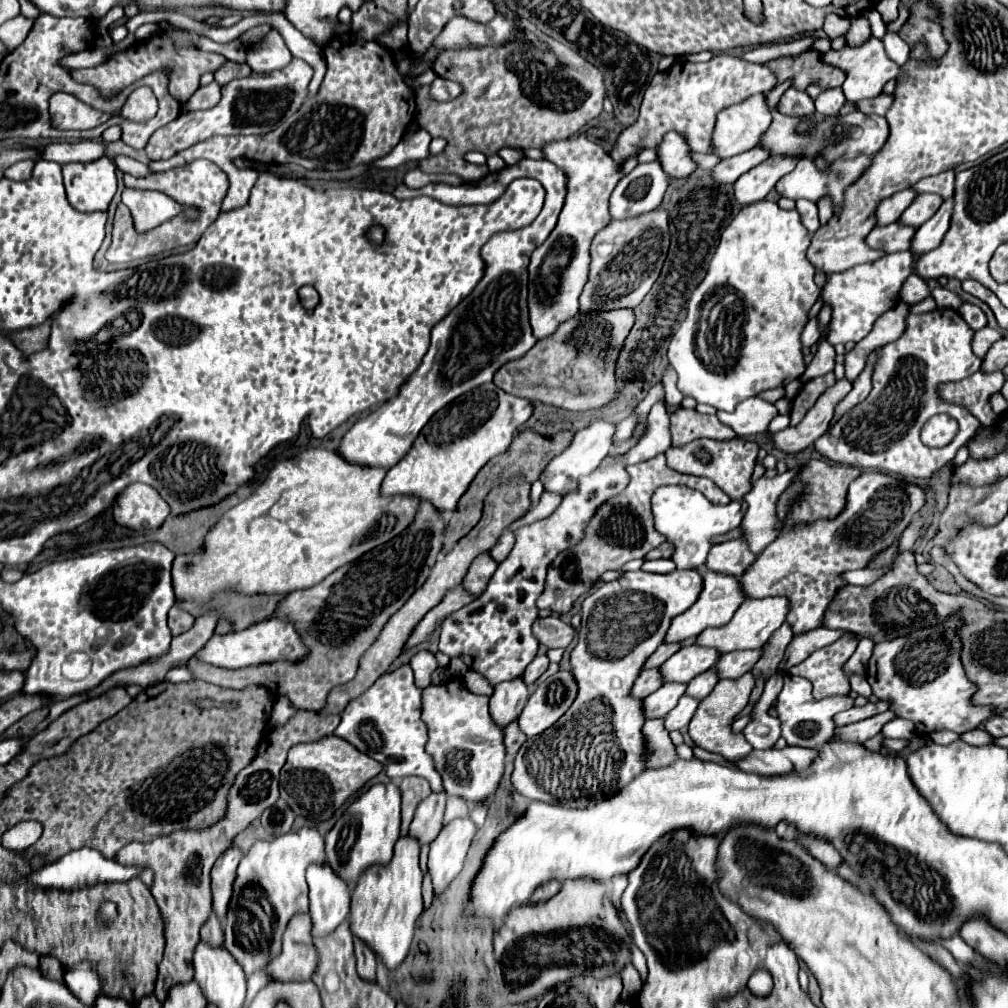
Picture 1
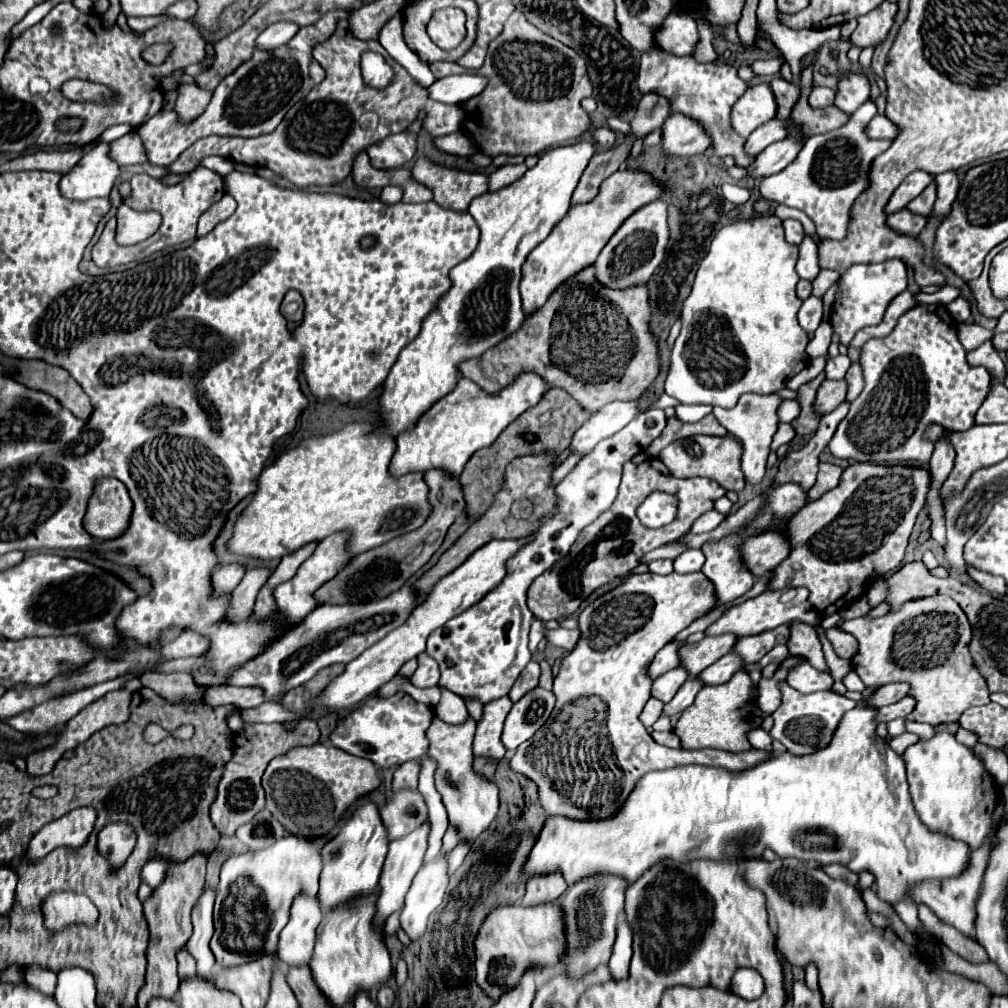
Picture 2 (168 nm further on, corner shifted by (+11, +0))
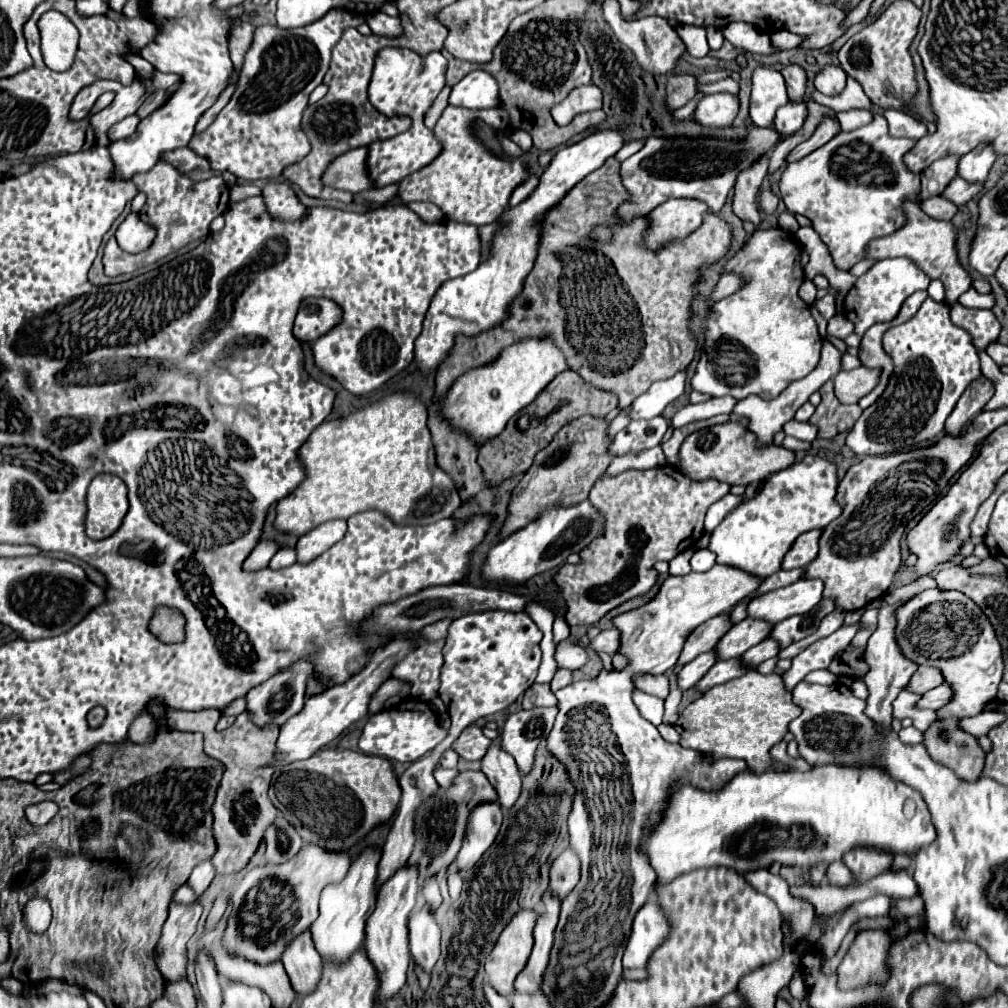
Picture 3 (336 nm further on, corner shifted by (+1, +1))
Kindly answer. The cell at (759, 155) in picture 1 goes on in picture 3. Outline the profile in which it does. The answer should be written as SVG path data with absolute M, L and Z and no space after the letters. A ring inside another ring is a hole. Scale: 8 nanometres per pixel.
M789 100L785 106L781 106L777 110L775 128L779 132L783 132L783 138L787 138L803 126L805 118L807 118L807 104L803 100L801 102L791 102Z

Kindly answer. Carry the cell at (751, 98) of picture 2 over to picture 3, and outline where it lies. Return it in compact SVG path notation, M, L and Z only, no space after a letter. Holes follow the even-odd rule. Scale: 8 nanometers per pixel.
M763 66L753 72L753 92L749 116L755 126L771 126L779 106L787 104L787 90L781 72Z

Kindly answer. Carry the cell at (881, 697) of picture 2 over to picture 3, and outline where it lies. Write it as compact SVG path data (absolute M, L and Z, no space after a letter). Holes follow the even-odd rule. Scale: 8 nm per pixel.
M919 666L919 670L911 676L909 688L911 688L911 692L925 694L925 692L929 692L931 688L937 688L937 686L943 684L943 682L945 682L945 678L943 678L943 674L941 674L939 668Z

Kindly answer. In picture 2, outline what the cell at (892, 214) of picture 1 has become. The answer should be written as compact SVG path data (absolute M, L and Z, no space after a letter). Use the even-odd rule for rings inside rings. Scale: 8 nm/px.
M915 171L915 173L911 173L911 175L895 189L895 193L891 195L889 203L885 205L885 213L887 213L887 215L889 215L889 213L897 213L897 211L901 211L903 207L907 207L907 203L913 201L931 181L933 181L931 175L927 175L925 171Z

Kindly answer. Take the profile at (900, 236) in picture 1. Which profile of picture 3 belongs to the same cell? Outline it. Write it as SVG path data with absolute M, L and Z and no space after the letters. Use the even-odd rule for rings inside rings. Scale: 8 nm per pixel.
M933 196L929 200L923 200L921 208L923 208L923 212L927 212L929 216L935 216L939 220L951 220L957 212L957 206L951 200L947 200L945 196Z

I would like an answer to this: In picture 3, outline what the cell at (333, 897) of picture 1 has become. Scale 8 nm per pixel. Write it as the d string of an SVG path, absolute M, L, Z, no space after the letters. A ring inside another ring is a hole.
M309 932L299 936L299 940L293 940L291 948L287 948L281 962L289 974L291 988L297 996L307 996L317 988L323 972L323 960L315 950Z

